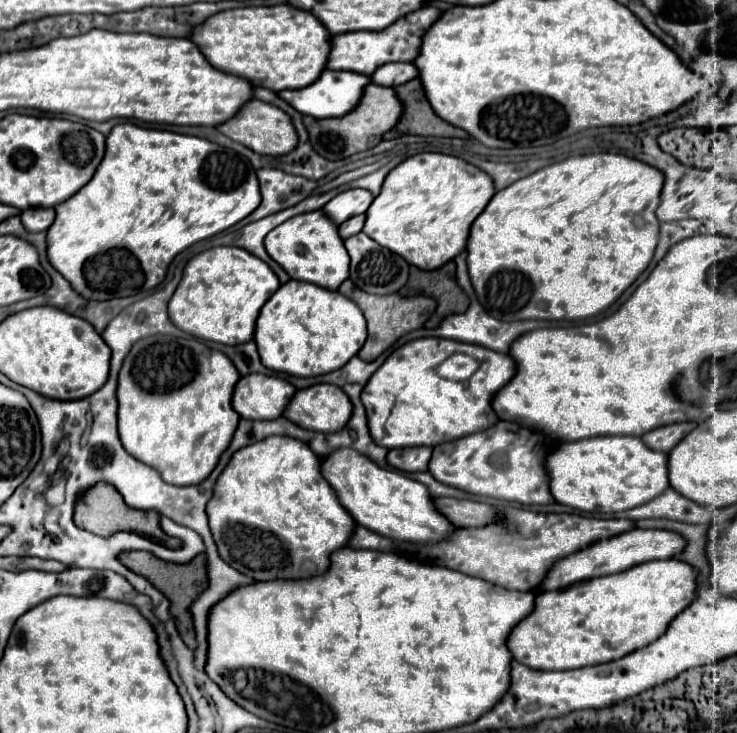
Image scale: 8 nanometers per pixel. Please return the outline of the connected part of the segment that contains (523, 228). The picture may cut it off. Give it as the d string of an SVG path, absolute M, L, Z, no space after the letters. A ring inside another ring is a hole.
M623 154L571 156L499 190L471 224L467 266L475 294L487 314L499 320L583 320L607 310L649 266L659 222L655 210L663 174Z

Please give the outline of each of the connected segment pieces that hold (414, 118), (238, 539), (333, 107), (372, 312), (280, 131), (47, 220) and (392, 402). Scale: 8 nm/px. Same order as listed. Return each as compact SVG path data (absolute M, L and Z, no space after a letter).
M419 78L417 82L411 80L407 84L401 84L395 90L405 106L405 114L397 124L399 132L421 134L421 136L457 136L457 138L467 136L465 130L441 120L435 112L431 114L431 104L425 98L425 90Z
M269 436L237 450L215 482L207 516L221 558L255 582L323 574L329 554L347 546L355 528L321 478L317 454L289 436Z
M325 70L317 82L313 82L307 88L301 90L283 90L279 96L289 102L293 108L297 108L301 114L315 116L315 118L335 118L335 116L345 116L349 110L357 106L361 100L363 88L371 82L371 78L365 78L365 74L353 74L347 70Z
M355 288L351 294L351 300L363 310L365 320L367 320L367 340L357 354L361 360L367 360L367 362L375 360L381 352L385 352L403 334L421 328L435 310L435 300L429 296L423 296L423 294L419 294L419 296L399 296L399 294L377 296L377 294L365 294L363 290Z
M251 100L243 106L243 110L237 112L237 116L233 116L231 120L227 120L225 124L217 126L225 136L229 136L231 140L251 148L257 154L265 154L265 156L285 156L291 150L295 150L299 138L297 138L297 130L289 118L289 114L285 114L281 108L261 102L261 100Z
M29 208L21 212L21 220L29 232L43 232L53 224L55 210L53 208Z
M433 336L411 340L387 356L387 360L377 368L377 372L373 374L373 378L369 378L361 392L361 402L367 410L371 438L379 446L391 450L407 446L437 446L467 434L481 432L497 420L491 410L491 398L511 380L513 374L515 362L509 354Z

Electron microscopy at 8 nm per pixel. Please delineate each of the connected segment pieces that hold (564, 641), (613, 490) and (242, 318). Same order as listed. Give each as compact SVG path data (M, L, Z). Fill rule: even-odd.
M651 560L625 572L577 582L563 590L541 592L533 612L523 618L509 634L513 660L539 668L533 670L571 670L605 664L657 640L669 622L695 598L697 572L685 562Z
M595 436L559 444L547 458L549 490L557 504L583 512L621 512L641 506L669 486L667 454L649 450L637 436Z
M215 246L187 262L183 278L169 300L169 318L179 330L195 338L231 346L243 344L253 340L259 310L277 288L279 278L265 262L237 246Z

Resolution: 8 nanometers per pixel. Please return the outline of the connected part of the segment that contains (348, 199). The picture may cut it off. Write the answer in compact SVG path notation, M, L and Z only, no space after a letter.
M345 190L341 194L337 194L333 200L329 200L329 204L323 206L323 212L339 226L345 220L367 212L367 208L373 202L373 194L369 190Z

